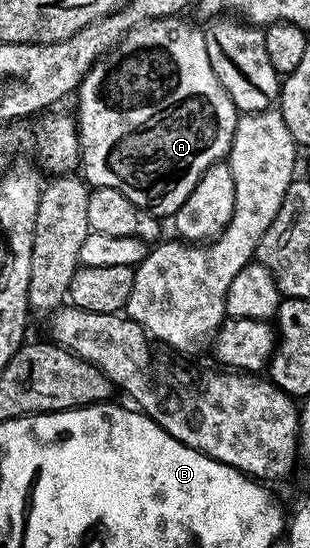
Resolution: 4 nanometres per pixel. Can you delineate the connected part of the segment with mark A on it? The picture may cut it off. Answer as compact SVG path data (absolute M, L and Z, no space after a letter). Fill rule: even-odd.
M182 16L157 18L136 27L132 32L128 32L119 40L116 50L117 53L130 55L120 59L103 78L101 69L95 68L87 72L76 91L76 99L78 98L76 121L78 123L81 177L91 187L103 186L104 188L116 188L116 192L124 192L124 196L128 196L128 200L132 200L132 204L136 204L142 210L147 210L149 214L155 216L163 216L162 214L173 216L180 208L180 204L184 204L184 200L188 200L188 196L192 196L192 188L196 188L200 176L204 176L206 169L212 164L223 161L229 155L232 136L236 132L236 124L240 117L240 111L232 104L228 92L224 92L220 80L216 80L216 72L212 72L212 60L208 60L208 48L203 27L193 26L192 23L185 22L184 19L185 17Z

